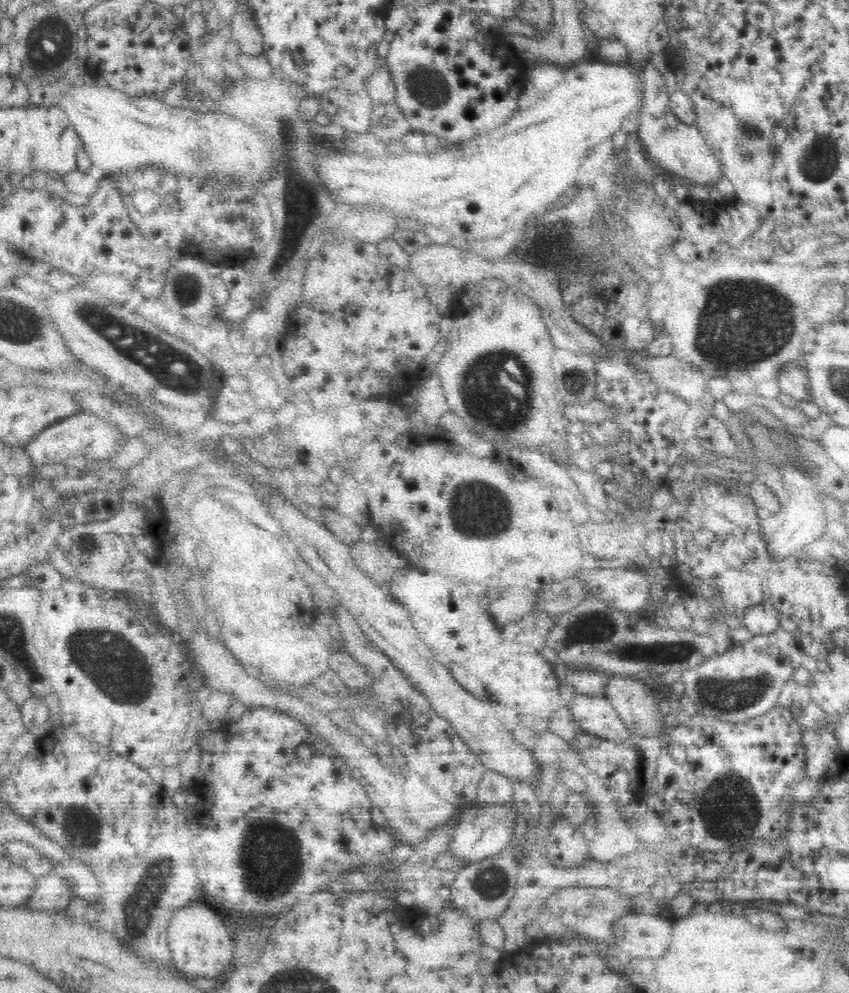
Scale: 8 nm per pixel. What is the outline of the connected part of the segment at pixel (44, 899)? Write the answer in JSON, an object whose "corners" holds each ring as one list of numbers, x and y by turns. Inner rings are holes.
{"corners":[[51,873,40,877,34,886,25,906,30,909,44,909,44,911,59,911,66,909,67,904,74,897,74,887,66,883,66,877]]}

